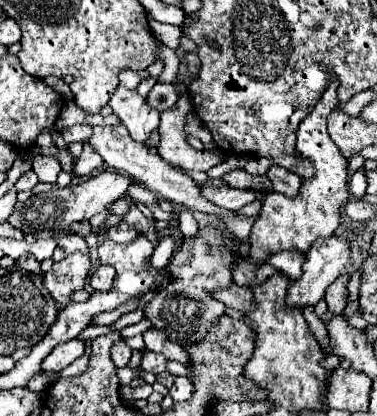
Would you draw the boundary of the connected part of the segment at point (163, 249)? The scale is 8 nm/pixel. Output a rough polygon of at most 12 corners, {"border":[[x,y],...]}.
{"border":[[169,235],[153,251],[151,265],[163,271],[175,241]]}

